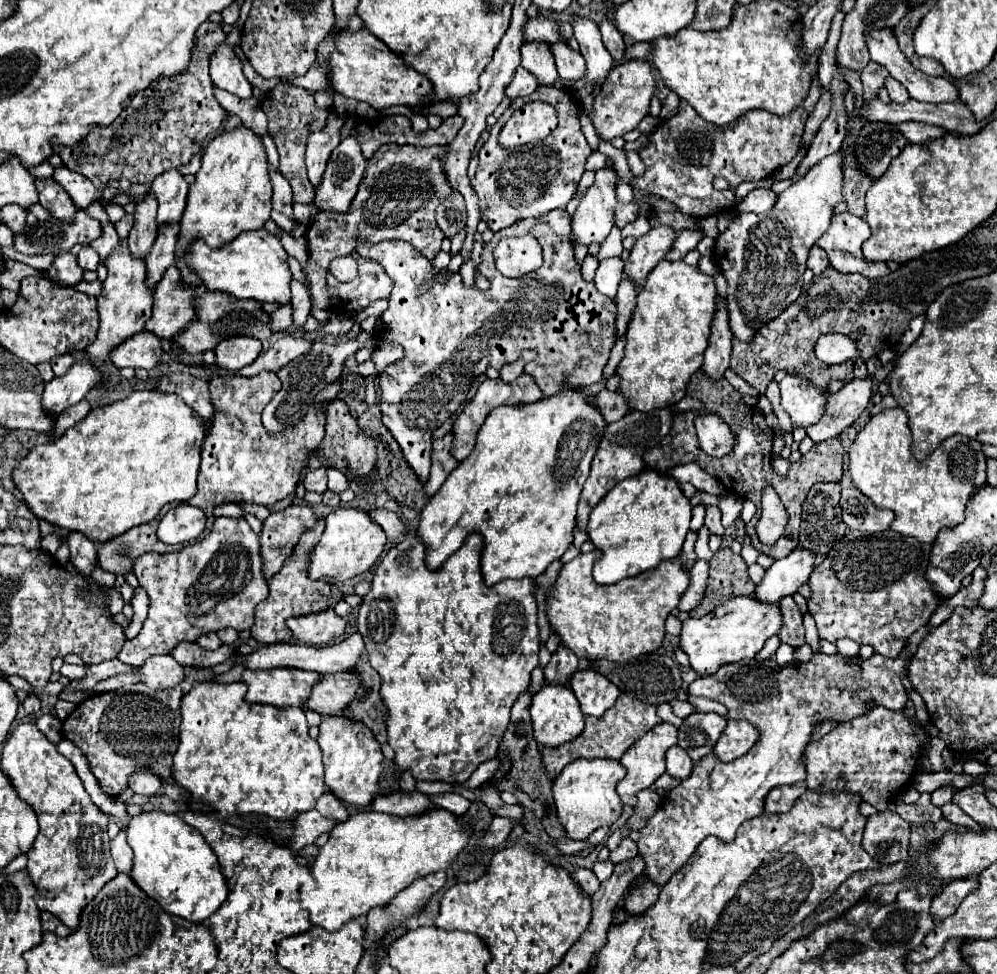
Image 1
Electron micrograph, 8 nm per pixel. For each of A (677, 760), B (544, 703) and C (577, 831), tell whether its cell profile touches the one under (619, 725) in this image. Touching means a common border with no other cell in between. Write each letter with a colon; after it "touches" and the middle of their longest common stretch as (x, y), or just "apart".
A: apart
B: touches (571, 738)
C: touches (586, 758)

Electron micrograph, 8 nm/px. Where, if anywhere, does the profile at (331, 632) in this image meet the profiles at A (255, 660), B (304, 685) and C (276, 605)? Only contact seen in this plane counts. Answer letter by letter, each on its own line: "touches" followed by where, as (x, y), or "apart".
A: touches (315, 646)
B: apart
C: touches (302, 615)

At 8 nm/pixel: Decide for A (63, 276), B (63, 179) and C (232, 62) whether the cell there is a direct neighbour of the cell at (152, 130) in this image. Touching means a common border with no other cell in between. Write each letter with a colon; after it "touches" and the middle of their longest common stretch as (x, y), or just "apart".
A: apart
B: touches (83, 175)
C: touches (212, 58)

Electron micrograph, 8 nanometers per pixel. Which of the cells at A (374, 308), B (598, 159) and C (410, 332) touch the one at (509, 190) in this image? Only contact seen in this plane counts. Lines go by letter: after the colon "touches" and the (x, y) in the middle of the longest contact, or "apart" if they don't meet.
A: apart
B: touches (586, 159)
C: touches (530, 217)

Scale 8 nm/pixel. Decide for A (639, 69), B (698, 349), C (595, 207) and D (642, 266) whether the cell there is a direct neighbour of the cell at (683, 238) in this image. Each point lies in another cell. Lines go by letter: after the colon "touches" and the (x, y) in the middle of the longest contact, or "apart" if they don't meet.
A: apart
B: touches (673, 260)
C: apart
D: touches (672, 247)

